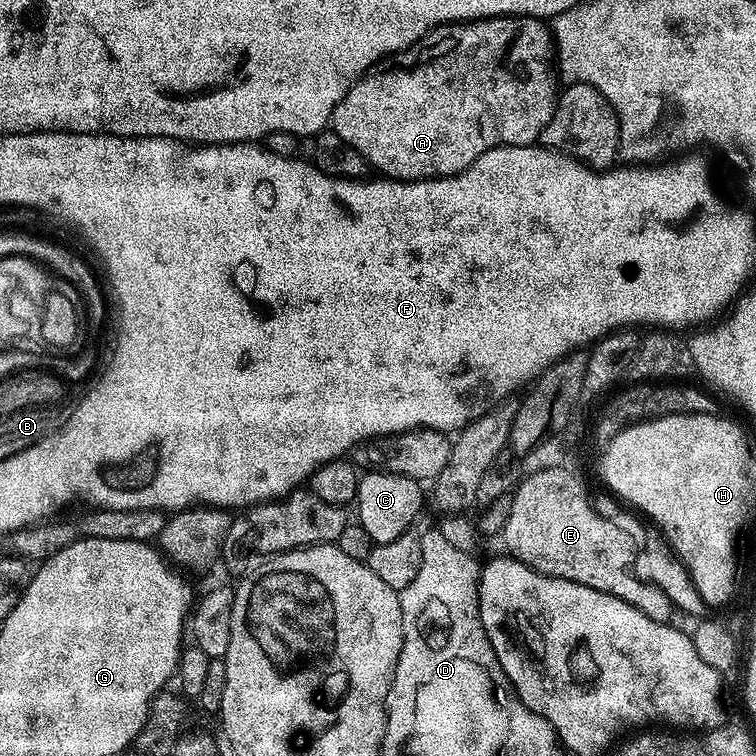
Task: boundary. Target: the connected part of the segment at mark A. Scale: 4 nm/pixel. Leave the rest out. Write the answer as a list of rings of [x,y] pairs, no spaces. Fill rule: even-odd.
[[[489,16],[487,20],[470,20],[467,22],[453,22],[442,24],[439,28],[425,34],[421,40],[416,41],[403,52],[396,52],[386,56],[377,64],[369,68],[360,79],[350,86],[346,98],[338,102],[330,121],[331,131],[342,138],[368,163],[369,169],[376,168],[381,177],[389,180],[434,180],[437,176],[457,176],[466,170],[486,150],[501,148],[503,144],[522,146],[523,144],[536,144],[539,141],[546,122],[552,120],[558,99],[558,72],[554,67],[554,41],[551,27],[543,19],[534,16]]]

